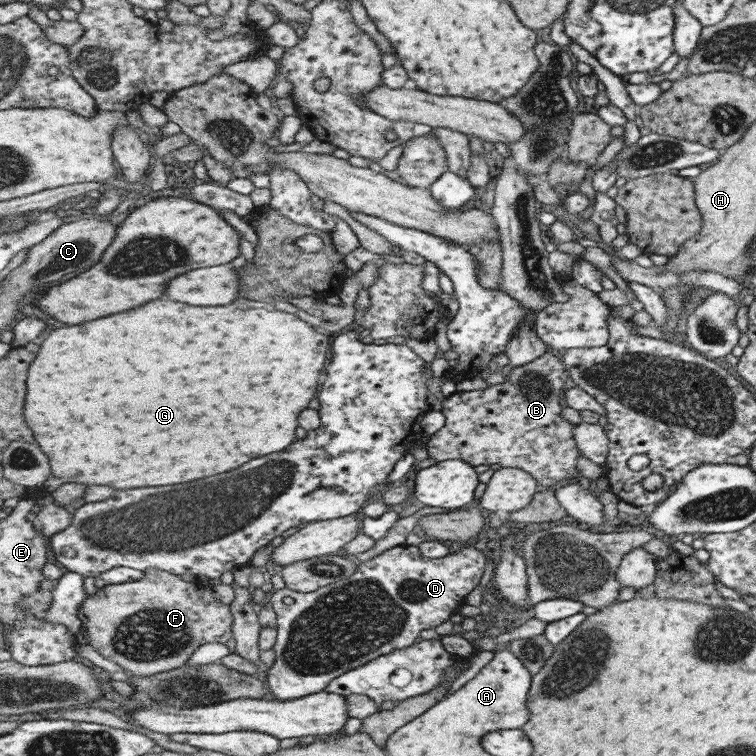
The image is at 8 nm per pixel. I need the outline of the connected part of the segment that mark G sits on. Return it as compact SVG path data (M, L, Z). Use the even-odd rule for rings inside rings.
M153 300L143 308L135 308L131 312L123 312L119 316L107 316L101 320L93 320L79 326L57 328L43 342L43 348L37 352L37 360L29 370L29 394L27 394L24 415L27 416L29 428L35 430L37 442L43 452L51 458L54 474L43 484L47 492L53 493L58 487L67 482L79 484L103 484L113 488L145 488L145 486L171 486L193 482L201 478L209 478L215 474L223 474L247 464L253 458L267 456L285 451L291 443L297 440L299 410L303 412L311 398L317 397L320 388L319 376L323 366L327 364L331 352L329 338L319 334L314 326L301 320L296 313L277 310L271 303L255 300L237 300L229 306L211 306L199 308L191 304L181 304L173 300Z

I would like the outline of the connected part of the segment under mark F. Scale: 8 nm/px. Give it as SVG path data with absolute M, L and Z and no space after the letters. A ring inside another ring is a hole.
M151 569L143 579L124 584L105 585L96 595L88 596L79 610L79 620L88 632L90 646L107 660L121 666L127 674L147 677L169 672L188 664L195 651L204 644L225 643L234 638L234 616L228 604L214 597L213 588L193 578Z

